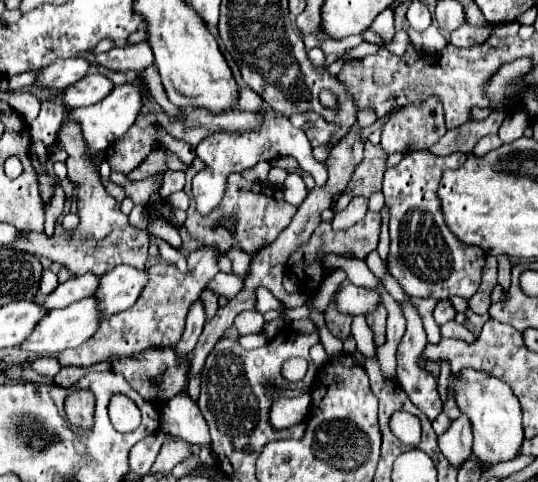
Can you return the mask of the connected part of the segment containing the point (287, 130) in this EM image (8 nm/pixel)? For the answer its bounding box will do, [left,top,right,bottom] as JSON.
[192,103,326,215]

